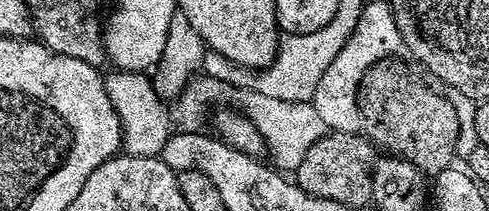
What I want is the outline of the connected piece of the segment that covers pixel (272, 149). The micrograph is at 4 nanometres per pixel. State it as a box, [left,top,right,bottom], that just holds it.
[178,75,306,170]

